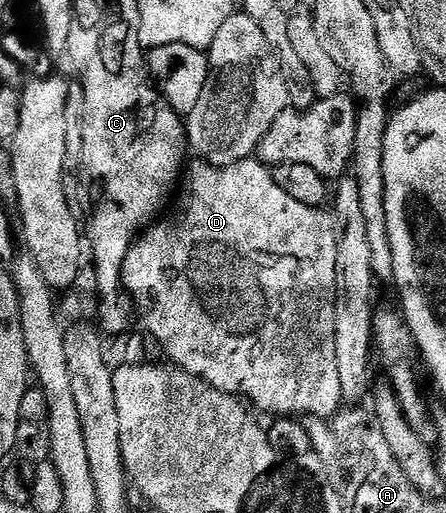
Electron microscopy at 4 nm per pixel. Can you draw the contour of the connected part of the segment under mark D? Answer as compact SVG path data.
M253 157L239 161L230 167L212 167L210 163L204 161L190 162L180 180L179 195L180 191L181 200L177 203L177 211L171 212L169 216L166 214L160 221L154 222L134 242L123 261L121 278L121 286L133 299L138 316L147 325L145 326L147 331L154 334L162 345L168 362L199 377L205 383L210 383L223 393L251 397L258 412L270 411L270 416L273 417L314 415L320 419L327 419L336 415L342 410L343 400L340 393L338 366L335 363L337 233L334 220L324 210L299 205L299 201L287 197L287 193L283 193L283 189L275 185L272 170L264 163L258 163Z

